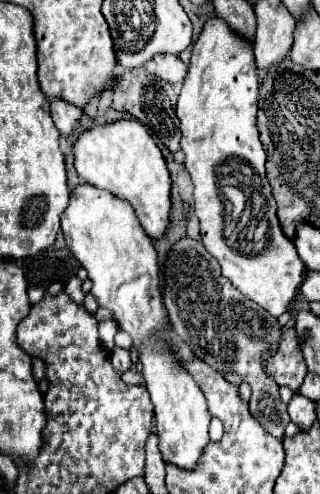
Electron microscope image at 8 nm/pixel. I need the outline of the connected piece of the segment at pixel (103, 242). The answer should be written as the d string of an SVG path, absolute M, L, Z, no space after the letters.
M79 184L71 192L69 204L61 214L61 230L67 248L89 272L93 282L91 292L95 294L99 306L113 310L119 328L131 334L135 348L139 350L147 390L155 408L163 460L181 470L193 470L203 454L203 448L211 442L211 414L199 386L185 370L181 370L181 366L177 366L177 354L167 342L169 320L159 288L159 264L153 240L141 228L129 202L123 202L121 198L117 200L117 196L91 184Z

